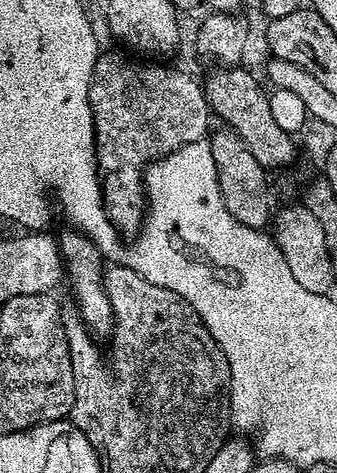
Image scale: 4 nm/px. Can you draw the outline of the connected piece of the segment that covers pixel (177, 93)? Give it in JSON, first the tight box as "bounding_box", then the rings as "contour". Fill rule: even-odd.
{"bounding_box":[90,51,212,238],"contour":[[[103,51],[98,57],[90,83],[90,109],[94,115],[94,143],[98,149],[102,205],[119,233],[123,237],[133,238],[141,232],[142,222],[146,219],[146,169],[155,160],[163,160],[168,154],[192,142],[206,140],[211,131],[212,113],[203,85],[199,81],[197,84],[188,73],[178,68],[165,68],[162,62],[143,62],[118,52]]]}

